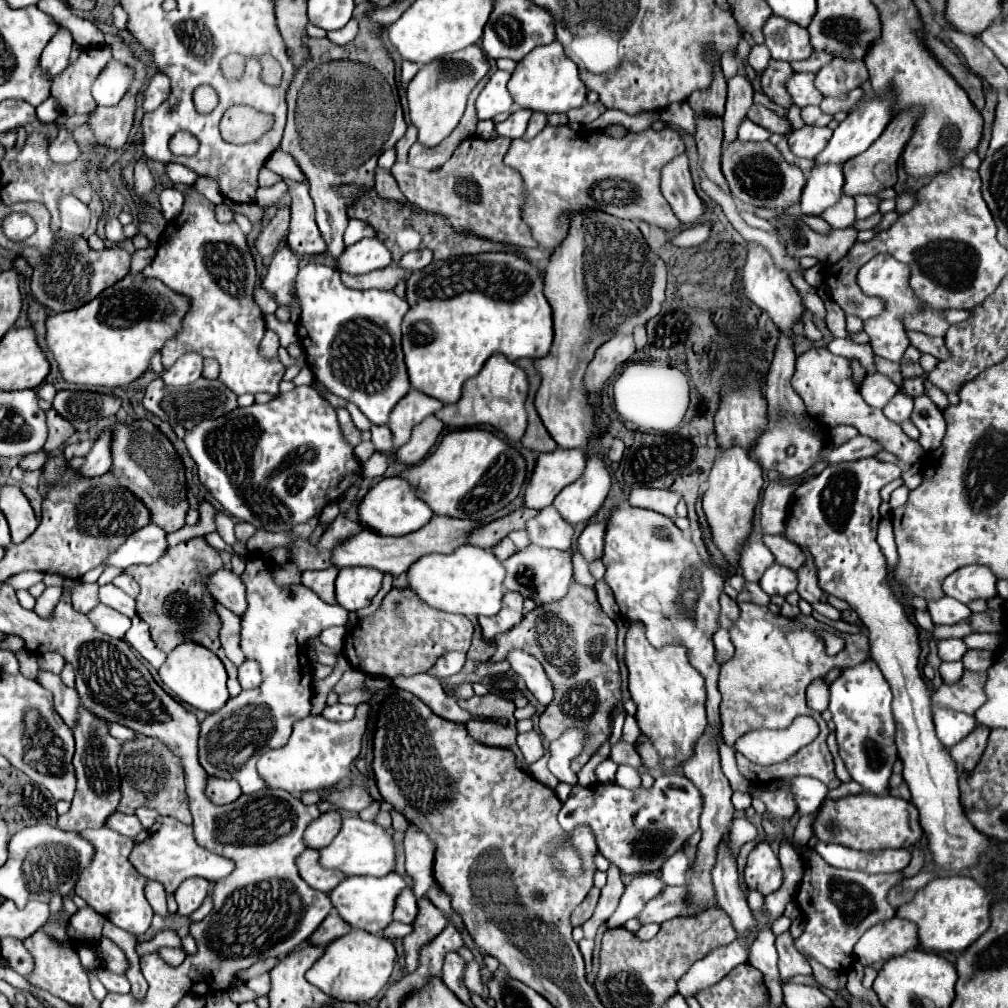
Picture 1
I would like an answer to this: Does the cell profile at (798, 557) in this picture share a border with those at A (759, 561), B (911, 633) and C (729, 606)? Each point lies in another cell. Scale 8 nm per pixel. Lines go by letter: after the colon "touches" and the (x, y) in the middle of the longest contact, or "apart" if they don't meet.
A: touches (768, 549)
B: touches (793, 542)
C: apart

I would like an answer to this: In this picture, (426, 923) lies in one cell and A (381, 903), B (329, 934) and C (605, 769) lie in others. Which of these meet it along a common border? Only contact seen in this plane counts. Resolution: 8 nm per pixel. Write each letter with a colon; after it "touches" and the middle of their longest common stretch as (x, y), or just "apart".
A: apart
B: apart
C: apart

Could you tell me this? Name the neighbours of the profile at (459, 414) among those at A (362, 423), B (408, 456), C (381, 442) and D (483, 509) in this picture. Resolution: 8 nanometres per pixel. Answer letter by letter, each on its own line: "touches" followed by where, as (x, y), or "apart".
A: apart
B: touches (439, 419)
C: apart
D: touches (463, 428)

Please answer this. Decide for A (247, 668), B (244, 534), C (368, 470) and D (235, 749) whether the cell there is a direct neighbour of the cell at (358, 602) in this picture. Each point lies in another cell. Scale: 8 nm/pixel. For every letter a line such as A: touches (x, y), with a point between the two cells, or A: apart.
A: apart
B: apart
C: apart
D: touches (343, 607)

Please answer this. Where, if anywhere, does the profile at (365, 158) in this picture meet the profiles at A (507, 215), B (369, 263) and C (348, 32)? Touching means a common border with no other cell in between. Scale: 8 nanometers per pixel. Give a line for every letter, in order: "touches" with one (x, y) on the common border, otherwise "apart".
A: touches (402, 136)
B: touches (341, 253)
C: touches (348, 42)

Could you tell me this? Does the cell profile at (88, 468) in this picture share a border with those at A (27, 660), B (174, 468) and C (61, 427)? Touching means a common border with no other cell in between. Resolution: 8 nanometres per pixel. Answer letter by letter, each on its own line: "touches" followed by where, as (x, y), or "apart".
A: apart
B: touches (110, 447)
C: apart

